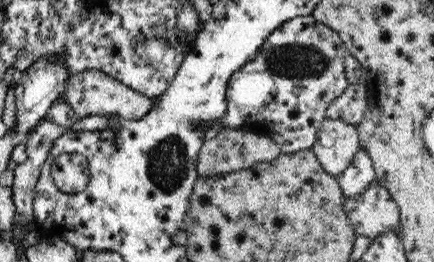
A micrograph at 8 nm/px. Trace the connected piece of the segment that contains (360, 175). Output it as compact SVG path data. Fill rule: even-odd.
M358 149L352 163L337 180L344 197L360 197L375 181L374 162L364 149Z

